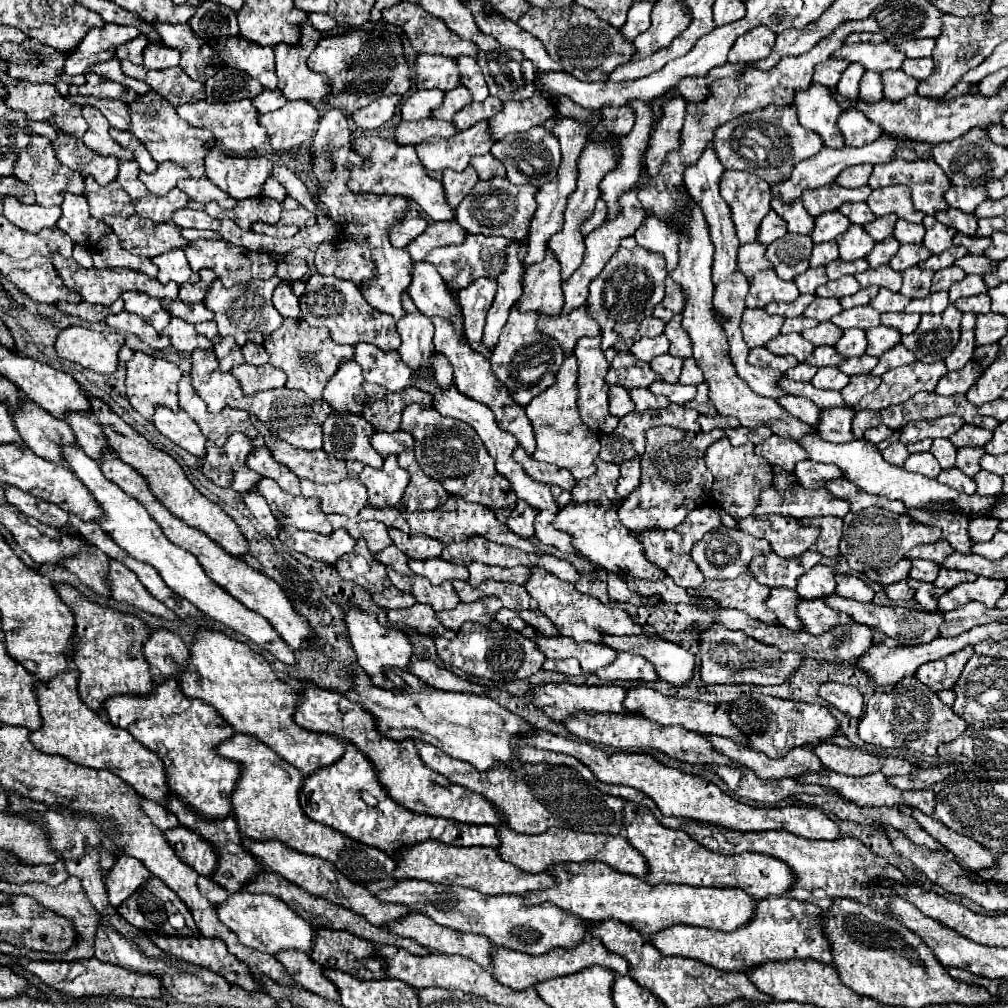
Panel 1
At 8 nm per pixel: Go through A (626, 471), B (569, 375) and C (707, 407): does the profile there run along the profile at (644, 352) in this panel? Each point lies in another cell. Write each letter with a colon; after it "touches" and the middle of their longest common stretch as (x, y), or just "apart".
A: apart
B: apart
C: apart

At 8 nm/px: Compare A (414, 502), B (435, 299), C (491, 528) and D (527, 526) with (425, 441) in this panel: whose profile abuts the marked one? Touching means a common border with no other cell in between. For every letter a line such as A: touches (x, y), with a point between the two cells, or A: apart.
A: touches (429, 475)
B: apart
C: touches (481, 505)
D: touches (511, 512)

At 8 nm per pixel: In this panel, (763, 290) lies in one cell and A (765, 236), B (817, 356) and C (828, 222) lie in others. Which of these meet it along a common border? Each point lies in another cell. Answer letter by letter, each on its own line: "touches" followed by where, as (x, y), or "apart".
A: apart
B: apart
C: apart

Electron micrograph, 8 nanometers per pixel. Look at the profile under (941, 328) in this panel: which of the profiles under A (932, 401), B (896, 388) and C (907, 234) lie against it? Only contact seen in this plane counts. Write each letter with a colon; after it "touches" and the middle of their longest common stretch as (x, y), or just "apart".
A: apart
B: touches (929, 362)
C: apart

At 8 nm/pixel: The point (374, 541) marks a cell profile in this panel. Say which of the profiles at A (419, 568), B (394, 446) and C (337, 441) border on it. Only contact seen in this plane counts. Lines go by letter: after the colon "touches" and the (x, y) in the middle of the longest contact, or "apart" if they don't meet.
A: apart
B: apart
C: apart

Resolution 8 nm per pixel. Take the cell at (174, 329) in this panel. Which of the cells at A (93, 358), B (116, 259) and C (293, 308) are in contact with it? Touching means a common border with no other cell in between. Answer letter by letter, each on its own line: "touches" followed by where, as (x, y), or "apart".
A: apart
B: apart
C: apart

